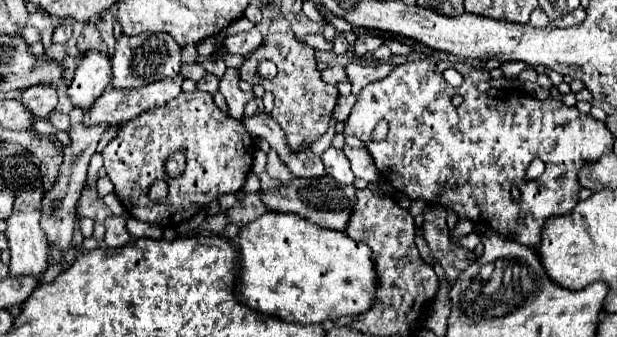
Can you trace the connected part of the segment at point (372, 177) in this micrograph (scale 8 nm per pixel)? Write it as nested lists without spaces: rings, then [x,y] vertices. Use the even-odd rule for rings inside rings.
[[[344,146],[344,154],[348,156],[356,178],[364,178],[368,182],[378,182],[378,168],[374,166],[374,160],[368,156],[368,152],[364,148],[356,150],[350,146]]]

